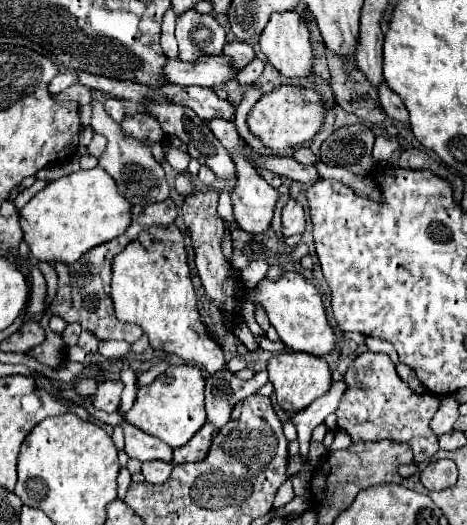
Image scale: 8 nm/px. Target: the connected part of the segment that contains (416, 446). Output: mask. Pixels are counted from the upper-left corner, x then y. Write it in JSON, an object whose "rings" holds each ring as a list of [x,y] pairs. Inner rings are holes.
{"rings":[[[365,351],[357,355],[345,373],[347,389],[337,409],[337,425],[345,429],[353,441],[403,441],[409,443],[415,463],[429,461],[437,451],[437,437],[429,429],[429,421],[437,411],[437,397],[415,395],[395,373],[395,365],[385,353]]]}

